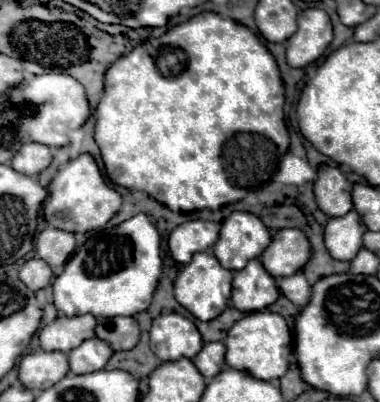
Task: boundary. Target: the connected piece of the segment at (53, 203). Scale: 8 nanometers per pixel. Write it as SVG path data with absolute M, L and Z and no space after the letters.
M82 154L70 160L64 168L56 172L48 186L48 196L44 200L44 218L48 226L66 232L88 232L102 228L122 206L122 196L104 180L96 160L90 154Z

